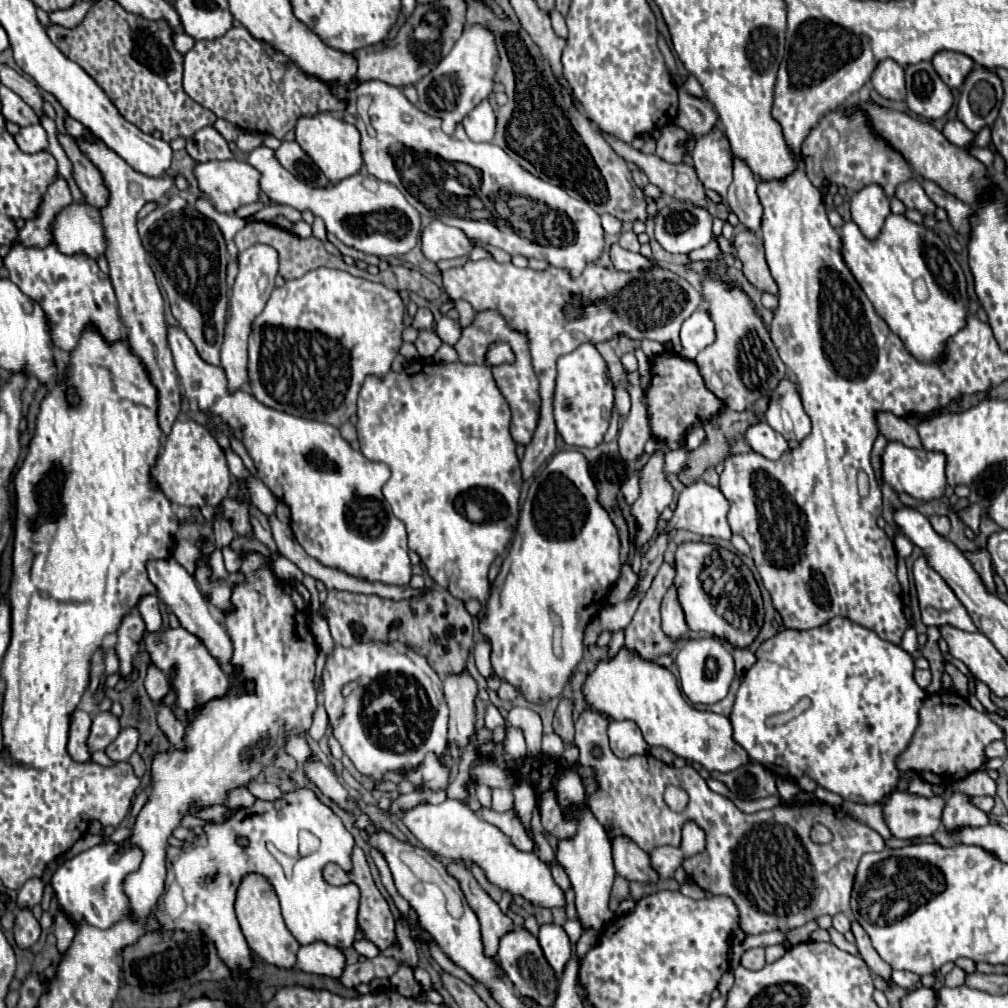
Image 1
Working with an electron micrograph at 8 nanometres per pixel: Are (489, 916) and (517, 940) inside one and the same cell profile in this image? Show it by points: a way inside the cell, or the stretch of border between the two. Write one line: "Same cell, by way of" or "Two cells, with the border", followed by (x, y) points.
Two cells, with the border (497, 958), (497, 952), (499, 949), (501, 938), (504, 935), (506, 935), (506, 933), (511, 933), (515, 928)

